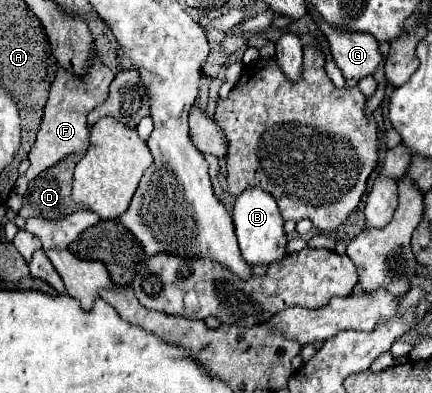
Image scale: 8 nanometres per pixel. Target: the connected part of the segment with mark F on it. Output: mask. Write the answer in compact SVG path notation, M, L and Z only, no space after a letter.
M96 52L90 56L88 68L80 76L72 74L64 68L56 70L56 78L52 82L48 102L44 106L44 116L42 116L42 124L40 124L40 130L38 130L38 138L36 138L36 144L34 144L30 156L28 156L30 168L16 182L18 196L24 196L28 182L34 180L48 166L54 166L58 160L66 158L72 152L80 152L80 150L88 148L86 116L88 116L90 110L94 110L96 106L100 106L108 98L108 86L110 86L112 78L114 78L114 72L102 62L102 58Z

